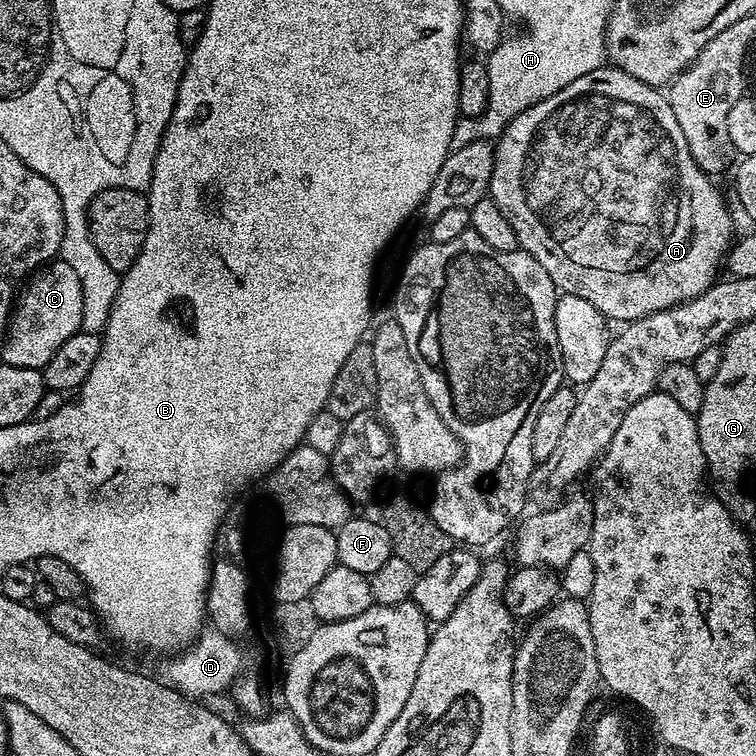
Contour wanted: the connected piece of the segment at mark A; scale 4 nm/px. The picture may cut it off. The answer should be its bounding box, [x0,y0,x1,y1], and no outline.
[488,66,734,318]

